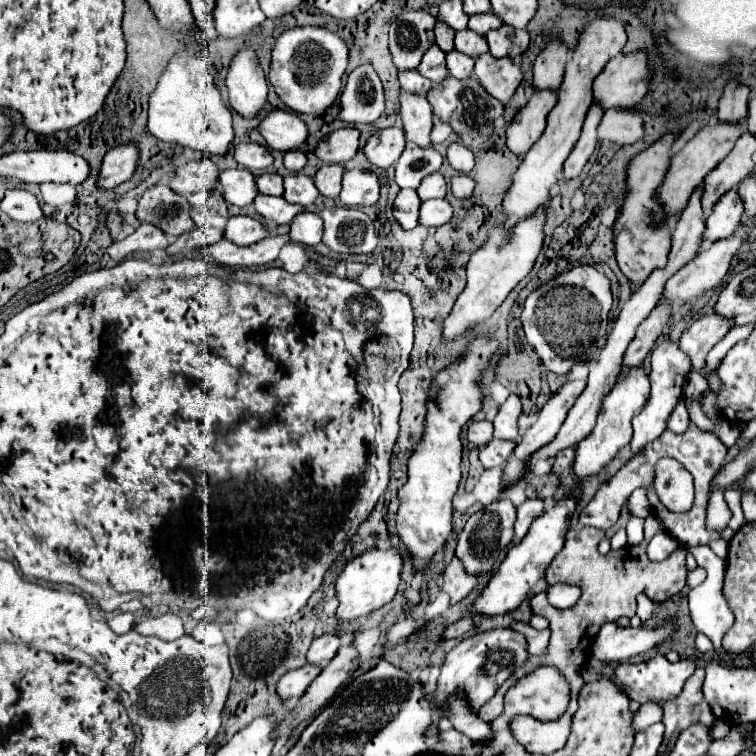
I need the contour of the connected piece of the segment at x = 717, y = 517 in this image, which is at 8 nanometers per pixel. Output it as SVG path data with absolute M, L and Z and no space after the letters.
M712 488L712 496L708 504L708 526L714 530L724 530L730 520L730 510L722 494L724 494L722 488Z

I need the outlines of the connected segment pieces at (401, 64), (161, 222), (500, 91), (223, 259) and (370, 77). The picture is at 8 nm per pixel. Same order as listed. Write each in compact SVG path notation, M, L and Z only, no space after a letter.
M420 10L404 12L392 22L392 26L390 26L390 52L392 52L394 64L398 70L414 70L420 64L422 54L434 42L434 32L432 32L434 22L436 22L434 16L430 16L428 12L420 12Z
M152 186L138 202L136 218L162 228L166 234L180 236L194 228L190 218L190 204L184 196L172 192L168 186Z
M490 52L476 58L474 74L486 92L490 92L490 96L502 104L514 96L516 88L522 82L522 70L518 64L514 64L512 58L494 58Z
M268 236L250 246L230 244L230 240L220 240L212 246L204 246L198 252L206 254L222 266L264 266L278 258L280 248L288 242L288 236Z
M370 64L358 66L350 72L344 92L342 104L338 112L338 120L344 124L372 124L384 112L384 92L382 82Z

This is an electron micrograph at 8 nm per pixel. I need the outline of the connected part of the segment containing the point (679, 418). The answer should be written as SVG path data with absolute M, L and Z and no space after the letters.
M680 402L680 404L674 408L674 412L672 412L670 420L668 420L668 430L676 432L676 434L682 434L682 432L686 432L688 424L690 424L690 420L688 420L686 406L684 406L684 402Z

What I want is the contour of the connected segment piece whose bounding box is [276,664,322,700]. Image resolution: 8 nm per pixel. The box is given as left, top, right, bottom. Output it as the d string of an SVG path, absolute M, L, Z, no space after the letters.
M306 664L298 670L292 670L292 672L286 672L280 680L278 680L278 686L276 686L276 692L282 700L288 700L288 698L300 698L306 688L310 686L310 682L320 674L320 666L312 666L312 664Z

